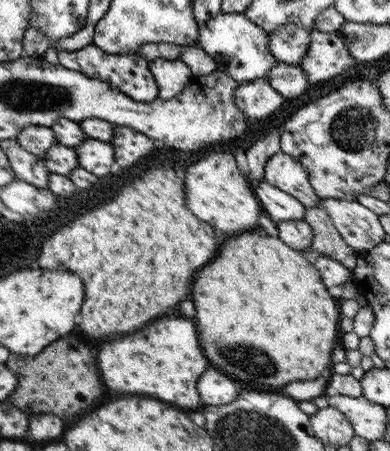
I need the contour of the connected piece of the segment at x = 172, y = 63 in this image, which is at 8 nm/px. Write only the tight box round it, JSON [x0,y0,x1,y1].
[149,58,193,99]

